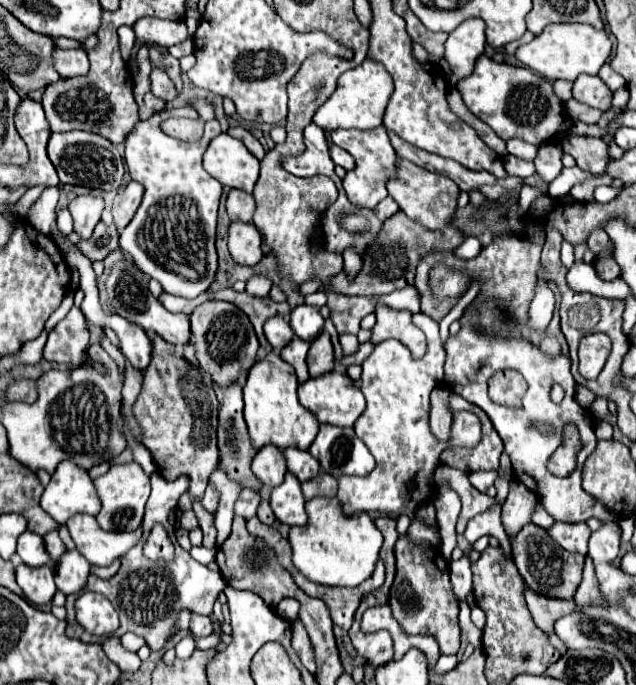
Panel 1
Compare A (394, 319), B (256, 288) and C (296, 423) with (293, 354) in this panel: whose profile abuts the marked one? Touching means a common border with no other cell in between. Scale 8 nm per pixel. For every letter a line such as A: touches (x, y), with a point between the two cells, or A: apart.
A: apart
B: apart
C: touches (291, 366)

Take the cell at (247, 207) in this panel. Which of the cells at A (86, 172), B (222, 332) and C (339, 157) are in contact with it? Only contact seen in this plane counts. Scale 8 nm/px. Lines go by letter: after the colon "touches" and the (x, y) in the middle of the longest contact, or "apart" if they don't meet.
A: apart
B: apart
C: apart

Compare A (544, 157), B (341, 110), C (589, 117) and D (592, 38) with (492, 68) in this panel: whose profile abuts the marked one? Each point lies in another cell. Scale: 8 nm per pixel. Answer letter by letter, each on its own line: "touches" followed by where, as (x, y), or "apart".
A: touches (548, 142)
B: apart
C: touches (566, 110)
D: touches (540, 74)

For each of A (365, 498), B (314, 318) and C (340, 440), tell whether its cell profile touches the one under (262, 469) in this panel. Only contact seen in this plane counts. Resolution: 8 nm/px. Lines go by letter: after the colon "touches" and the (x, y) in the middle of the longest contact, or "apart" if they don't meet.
A: apart
B: apart
C: apart

